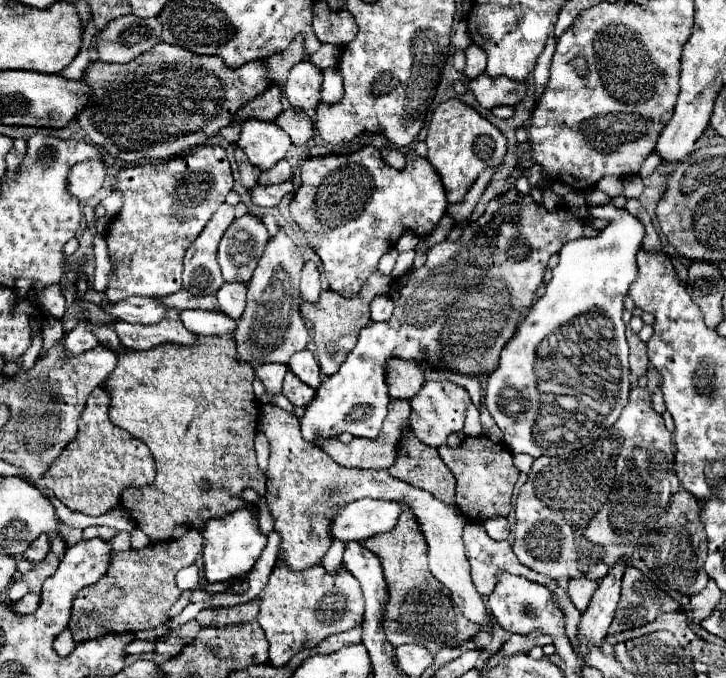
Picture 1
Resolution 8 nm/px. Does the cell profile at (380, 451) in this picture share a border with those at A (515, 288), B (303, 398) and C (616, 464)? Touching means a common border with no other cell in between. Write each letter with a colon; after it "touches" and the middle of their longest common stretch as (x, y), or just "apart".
A: touches (381, 427)
B: apart
C: apart

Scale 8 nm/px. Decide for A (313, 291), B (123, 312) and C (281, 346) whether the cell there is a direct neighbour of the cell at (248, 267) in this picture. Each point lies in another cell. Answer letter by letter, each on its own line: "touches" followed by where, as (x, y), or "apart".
A: apart
B: apart
C: touches (258, 259)

